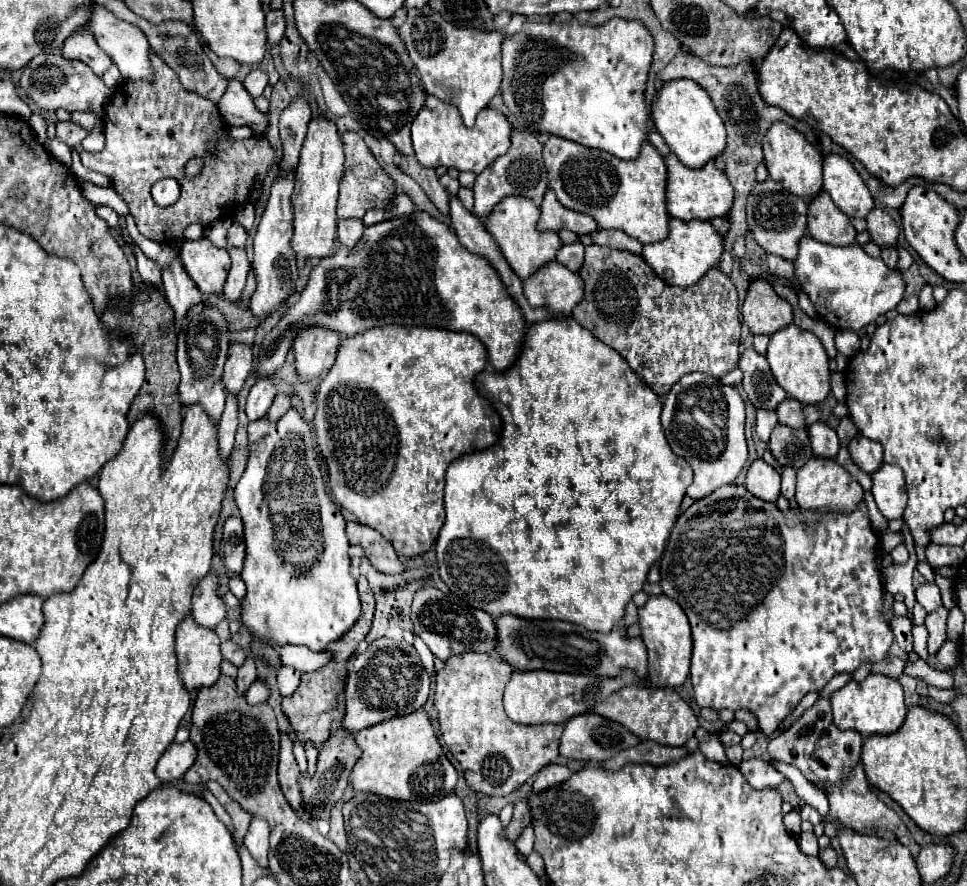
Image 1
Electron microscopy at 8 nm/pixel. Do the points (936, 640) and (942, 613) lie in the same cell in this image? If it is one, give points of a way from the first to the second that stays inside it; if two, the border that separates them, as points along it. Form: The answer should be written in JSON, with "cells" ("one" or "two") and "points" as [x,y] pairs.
{"cells":"one","points":[[940,627]]}

